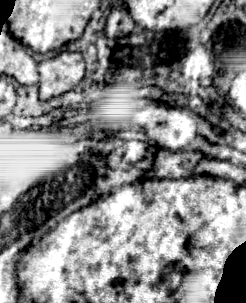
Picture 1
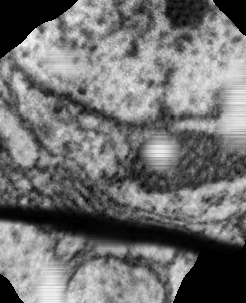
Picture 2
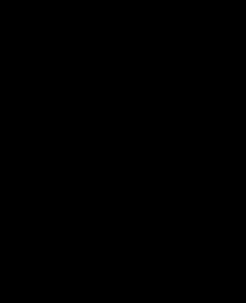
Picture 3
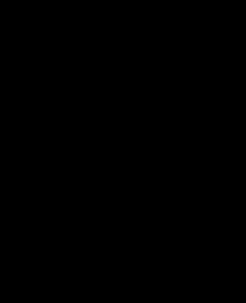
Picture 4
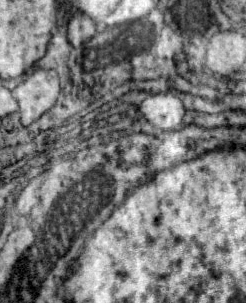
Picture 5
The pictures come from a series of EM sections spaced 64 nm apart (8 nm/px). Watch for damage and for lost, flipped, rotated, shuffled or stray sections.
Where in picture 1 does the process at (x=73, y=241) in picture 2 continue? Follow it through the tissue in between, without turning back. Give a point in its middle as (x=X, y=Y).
(x=120, y=24)

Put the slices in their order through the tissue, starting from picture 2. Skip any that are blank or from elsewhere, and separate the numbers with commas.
2, 5, 1

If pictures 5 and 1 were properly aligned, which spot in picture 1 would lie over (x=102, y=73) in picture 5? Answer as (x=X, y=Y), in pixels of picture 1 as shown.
(x=127, y=70)

